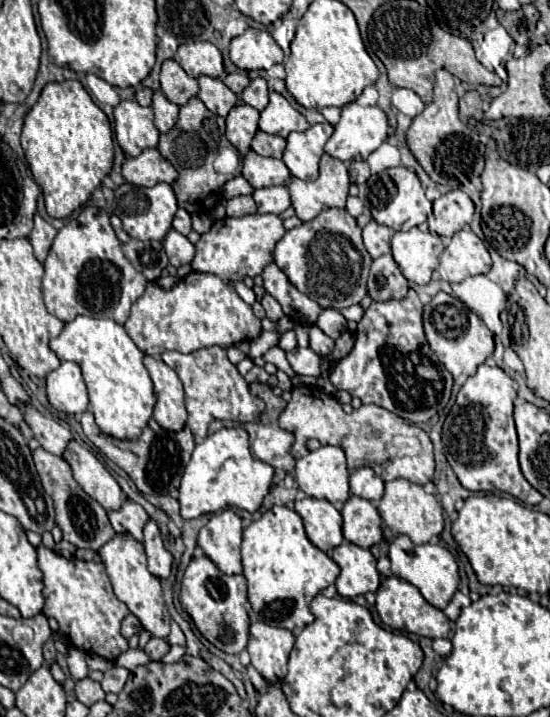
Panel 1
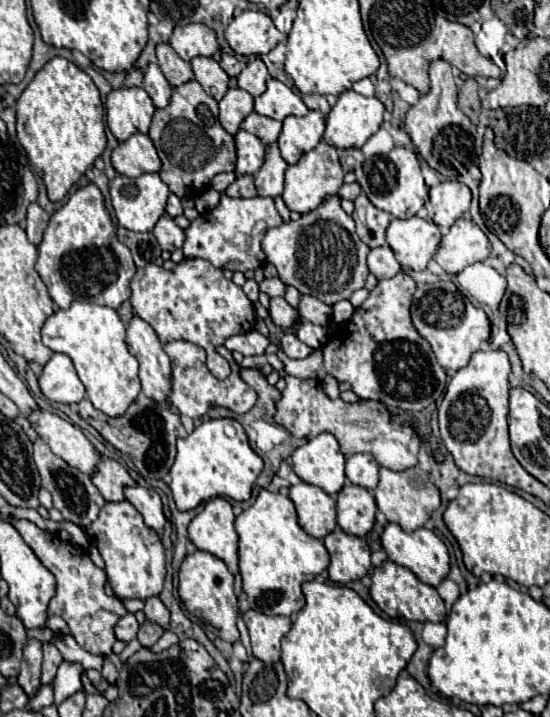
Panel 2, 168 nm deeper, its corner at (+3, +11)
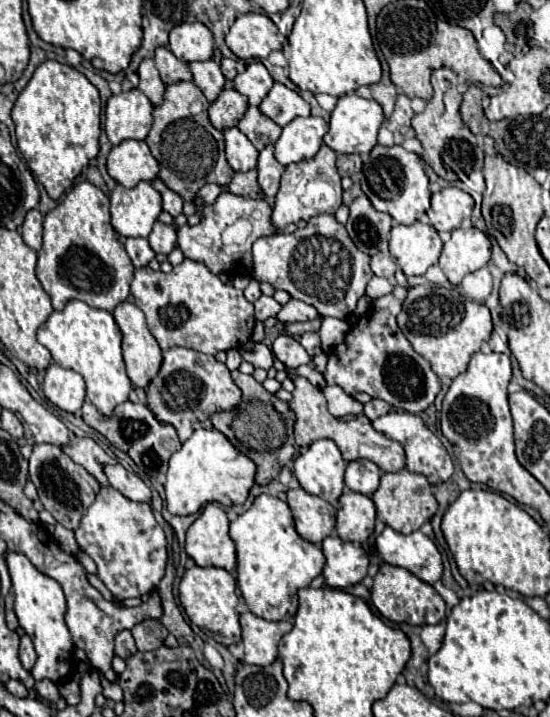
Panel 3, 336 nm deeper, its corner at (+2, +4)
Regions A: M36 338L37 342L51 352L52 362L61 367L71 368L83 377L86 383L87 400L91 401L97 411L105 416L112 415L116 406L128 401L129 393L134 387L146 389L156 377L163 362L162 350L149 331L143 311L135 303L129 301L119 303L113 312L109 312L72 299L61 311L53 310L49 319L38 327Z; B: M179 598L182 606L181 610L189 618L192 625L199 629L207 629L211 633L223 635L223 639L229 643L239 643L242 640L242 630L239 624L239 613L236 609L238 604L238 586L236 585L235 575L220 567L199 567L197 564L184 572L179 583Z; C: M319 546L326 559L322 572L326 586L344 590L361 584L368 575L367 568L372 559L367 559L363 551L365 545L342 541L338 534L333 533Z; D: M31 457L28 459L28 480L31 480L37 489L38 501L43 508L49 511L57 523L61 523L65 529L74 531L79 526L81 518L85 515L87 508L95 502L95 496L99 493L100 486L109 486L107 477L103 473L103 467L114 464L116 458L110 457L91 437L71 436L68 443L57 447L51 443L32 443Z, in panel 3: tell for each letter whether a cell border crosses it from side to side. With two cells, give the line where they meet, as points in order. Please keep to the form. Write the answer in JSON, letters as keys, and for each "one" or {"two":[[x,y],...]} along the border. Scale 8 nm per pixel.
{"A":{"two":[[112,312],[112,318],[121,336],[122,361],[128,379],[134,386]]},"B":"one","C":"one","D":{"two":[[59,448],[74,462],[81,465],[100,485]]}}

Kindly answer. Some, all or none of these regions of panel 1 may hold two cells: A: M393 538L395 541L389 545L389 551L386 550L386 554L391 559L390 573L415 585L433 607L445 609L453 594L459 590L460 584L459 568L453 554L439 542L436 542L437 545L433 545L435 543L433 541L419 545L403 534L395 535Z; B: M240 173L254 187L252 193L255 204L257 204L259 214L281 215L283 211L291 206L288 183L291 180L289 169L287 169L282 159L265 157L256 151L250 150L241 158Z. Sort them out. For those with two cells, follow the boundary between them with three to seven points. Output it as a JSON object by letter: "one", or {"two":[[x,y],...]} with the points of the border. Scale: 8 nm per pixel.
{"A":"one","B":{"two":[[287,186],[283,183],[278,183],[254,190]]}}

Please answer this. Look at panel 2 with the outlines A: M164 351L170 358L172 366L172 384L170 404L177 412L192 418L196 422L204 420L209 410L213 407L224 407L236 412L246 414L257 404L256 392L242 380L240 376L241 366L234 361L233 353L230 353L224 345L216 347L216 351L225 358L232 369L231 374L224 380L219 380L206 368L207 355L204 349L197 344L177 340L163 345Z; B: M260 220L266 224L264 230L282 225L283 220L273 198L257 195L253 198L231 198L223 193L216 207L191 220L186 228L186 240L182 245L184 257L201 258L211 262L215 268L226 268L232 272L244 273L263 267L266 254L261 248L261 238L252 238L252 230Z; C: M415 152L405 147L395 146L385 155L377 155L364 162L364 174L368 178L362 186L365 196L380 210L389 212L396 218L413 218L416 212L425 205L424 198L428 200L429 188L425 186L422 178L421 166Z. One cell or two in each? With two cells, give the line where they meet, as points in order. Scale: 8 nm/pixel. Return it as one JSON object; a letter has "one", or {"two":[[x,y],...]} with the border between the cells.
{"A":"one","B":"one","C":"one"}

